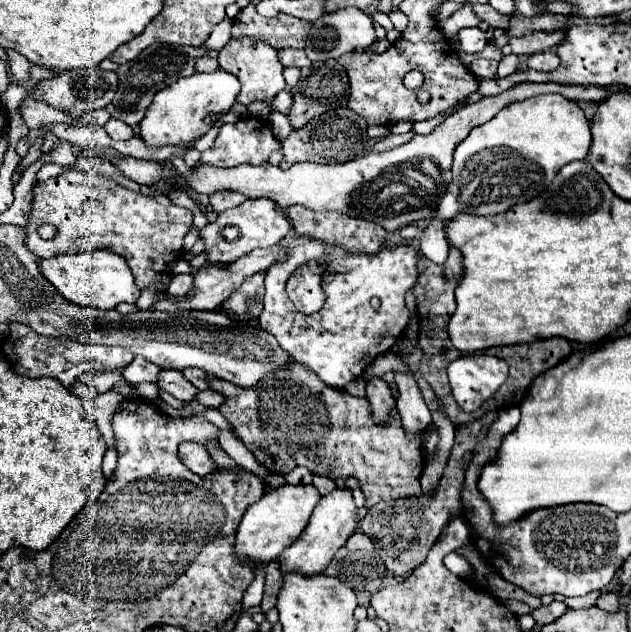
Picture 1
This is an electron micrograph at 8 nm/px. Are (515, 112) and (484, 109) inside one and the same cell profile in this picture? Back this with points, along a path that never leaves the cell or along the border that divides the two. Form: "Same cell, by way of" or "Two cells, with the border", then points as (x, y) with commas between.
Two cells, with the border (453, 154), (455, 148), (470, 134), (474, 127), (490, 121), (498, 111), (501, 111), (510, 103), (547, 94), (558, 94), (568, 99)

